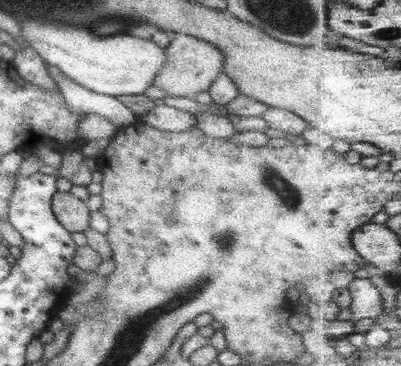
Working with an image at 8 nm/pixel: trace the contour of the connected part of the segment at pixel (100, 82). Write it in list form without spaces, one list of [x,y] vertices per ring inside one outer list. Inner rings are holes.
[[[25,21],[22,39],[31,46],[47,64],[57,66],[69,79],[79,85],[111,96],[141,95],[151,86],[153,78],[165,63],[165,48],[153,40],[147,41],[128,33],[111,37],[93,37],[83,27],[49,25]]]

